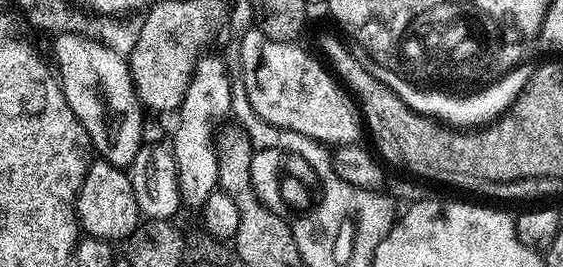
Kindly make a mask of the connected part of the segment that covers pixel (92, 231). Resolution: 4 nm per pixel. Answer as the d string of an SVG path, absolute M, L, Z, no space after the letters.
M103 161L89 162L88 172L80 186L80 192L76 198L76 218L82 228L84 235L93 235L99 239L107 239L109 241L127 240L130 233L134 233L134 229L142 221L140 213L140 200L136 194L136 190L132 188L132 176L125 168L115 167Z

